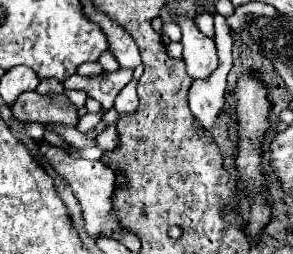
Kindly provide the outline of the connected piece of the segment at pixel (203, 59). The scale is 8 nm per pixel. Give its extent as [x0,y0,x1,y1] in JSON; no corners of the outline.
[173,16,217,78]

